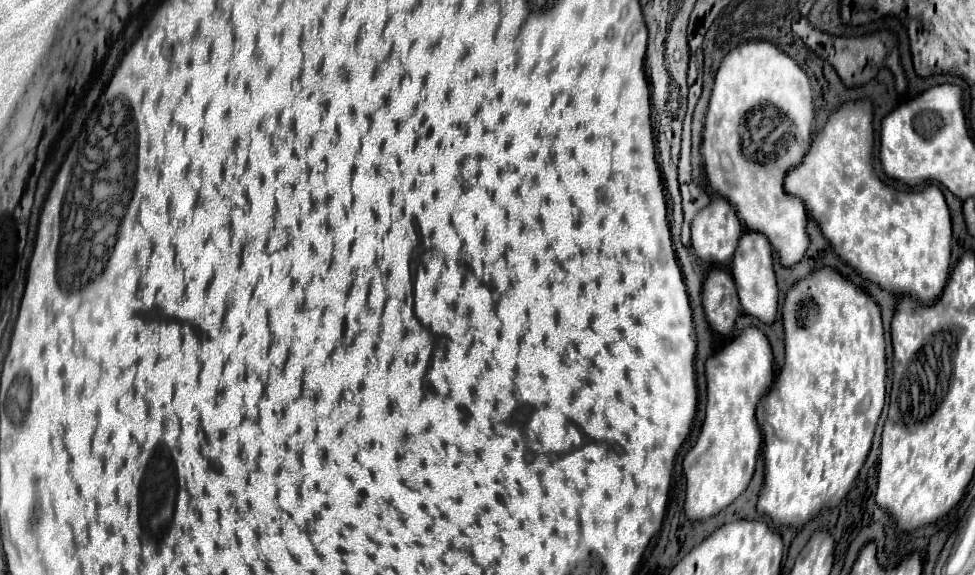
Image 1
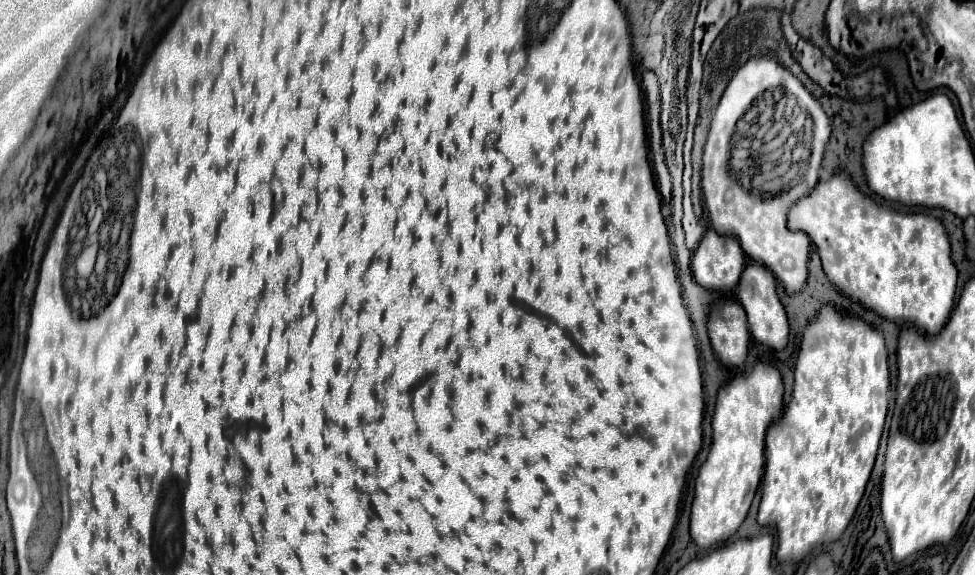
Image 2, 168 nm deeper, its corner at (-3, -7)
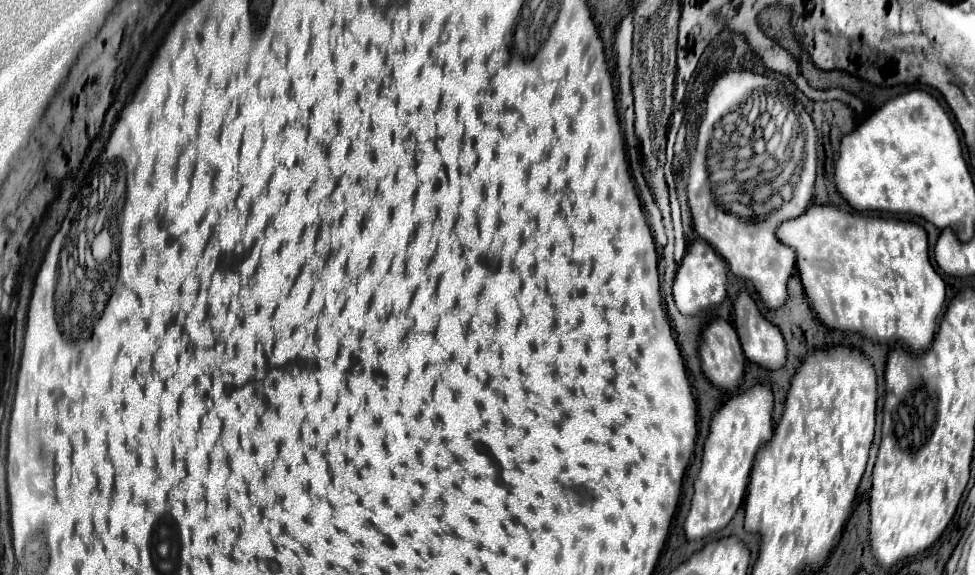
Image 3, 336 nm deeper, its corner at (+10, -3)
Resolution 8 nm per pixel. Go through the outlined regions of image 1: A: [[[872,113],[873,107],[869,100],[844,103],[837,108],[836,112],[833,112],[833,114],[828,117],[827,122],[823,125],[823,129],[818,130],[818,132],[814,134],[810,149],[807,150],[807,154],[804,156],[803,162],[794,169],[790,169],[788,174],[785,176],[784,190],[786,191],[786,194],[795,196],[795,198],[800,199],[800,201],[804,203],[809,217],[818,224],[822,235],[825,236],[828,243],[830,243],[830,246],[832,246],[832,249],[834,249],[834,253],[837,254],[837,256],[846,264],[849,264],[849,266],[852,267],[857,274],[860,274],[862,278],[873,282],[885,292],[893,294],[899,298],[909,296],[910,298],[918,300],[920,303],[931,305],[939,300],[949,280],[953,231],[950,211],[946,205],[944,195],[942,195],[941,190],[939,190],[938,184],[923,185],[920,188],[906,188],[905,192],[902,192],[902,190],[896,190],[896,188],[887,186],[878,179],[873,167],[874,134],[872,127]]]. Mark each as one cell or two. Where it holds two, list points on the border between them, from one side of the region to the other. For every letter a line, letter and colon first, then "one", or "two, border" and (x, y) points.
A: one

